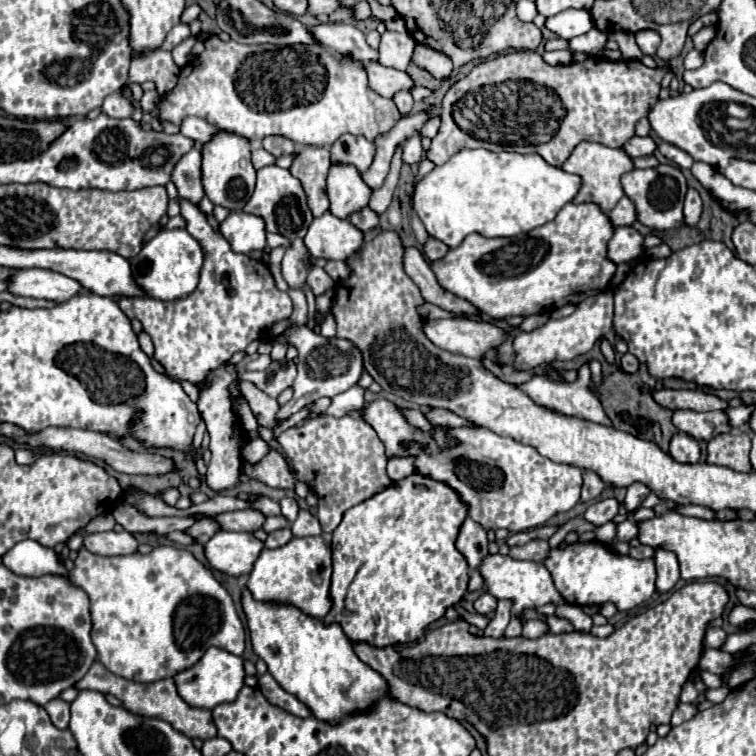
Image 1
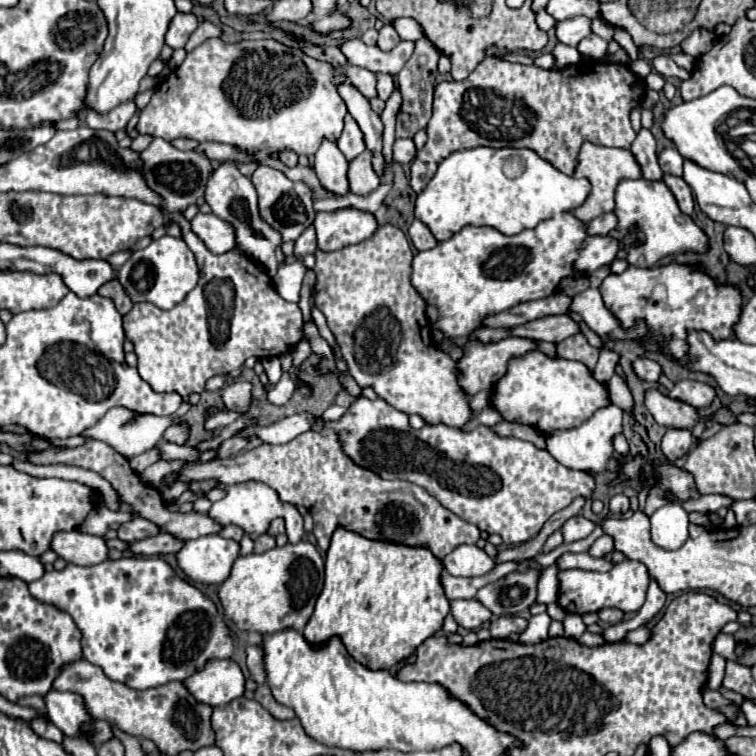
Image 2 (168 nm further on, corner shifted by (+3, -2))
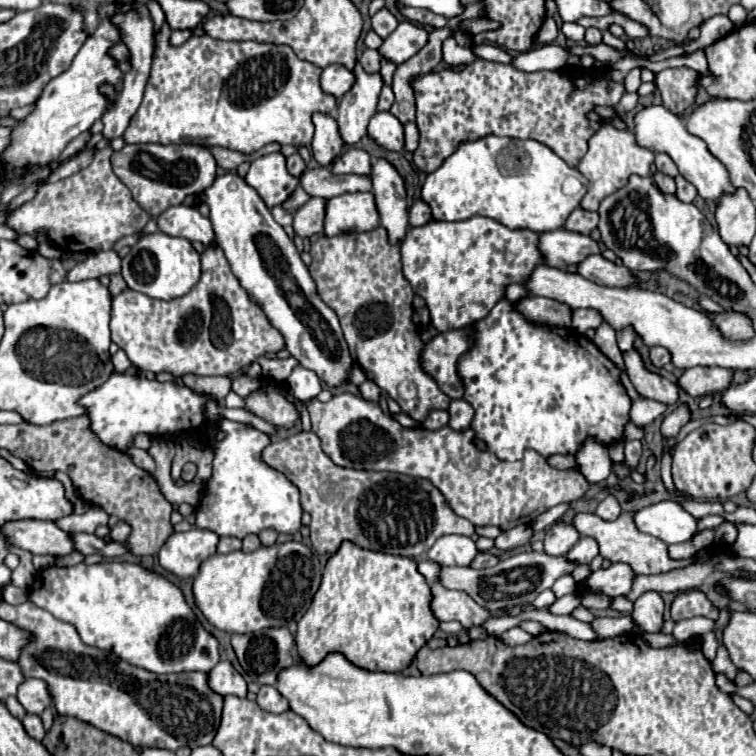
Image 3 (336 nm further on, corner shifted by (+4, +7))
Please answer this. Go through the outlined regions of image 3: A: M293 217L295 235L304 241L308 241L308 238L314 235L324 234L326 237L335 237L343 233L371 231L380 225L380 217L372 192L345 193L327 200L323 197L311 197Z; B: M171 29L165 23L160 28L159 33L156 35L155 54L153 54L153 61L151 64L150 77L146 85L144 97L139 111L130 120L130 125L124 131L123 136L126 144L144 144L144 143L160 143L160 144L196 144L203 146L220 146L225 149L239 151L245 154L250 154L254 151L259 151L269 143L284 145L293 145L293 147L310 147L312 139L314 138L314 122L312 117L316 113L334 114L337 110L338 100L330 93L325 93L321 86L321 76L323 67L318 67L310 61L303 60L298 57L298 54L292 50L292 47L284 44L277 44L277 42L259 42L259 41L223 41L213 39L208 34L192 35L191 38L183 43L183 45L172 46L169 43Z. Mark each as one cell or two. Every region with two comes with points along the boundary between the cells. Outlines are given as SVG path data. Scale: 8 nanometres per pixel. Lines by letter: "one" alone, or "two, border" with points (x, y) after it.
A: two, border (326, 200), (322, 223), (323, 233)
B: one

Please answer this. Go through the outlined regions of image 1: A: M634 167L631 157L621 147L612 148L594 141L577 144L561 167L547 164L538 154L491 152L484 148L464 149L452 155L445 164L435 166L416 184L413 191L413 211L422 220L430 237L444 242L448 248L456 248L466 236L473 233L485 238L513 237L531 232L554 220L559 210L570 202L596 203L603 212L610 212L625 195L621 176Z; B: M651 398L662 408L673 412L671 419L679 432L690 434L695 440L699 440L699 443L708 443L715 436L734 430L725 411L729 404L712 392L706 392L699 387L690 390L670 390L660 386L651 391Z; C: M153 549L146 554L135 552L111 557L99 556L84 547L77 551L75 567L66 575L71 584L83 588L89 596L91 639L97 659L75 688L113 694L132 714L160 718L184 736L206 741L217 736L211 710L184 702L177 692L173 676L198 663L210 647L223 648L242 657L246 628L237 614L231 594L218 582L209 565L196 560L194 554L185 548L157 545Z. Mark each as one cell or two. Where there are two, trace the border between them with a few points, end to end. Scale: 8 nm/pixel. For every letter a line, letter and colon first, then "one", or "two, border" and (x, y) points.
A: two, border (560, 167), (575, 173), (581, 180), (579, 189), (572, 199), (573, 201)
B: two, border (724, 410), (695, 411), (692, 409), (676, 409), (673, 413)
C: two, border (97, 658), (106, 668), (114, 673), (134, 681), (148, 683), (156, 679), (172, 677)

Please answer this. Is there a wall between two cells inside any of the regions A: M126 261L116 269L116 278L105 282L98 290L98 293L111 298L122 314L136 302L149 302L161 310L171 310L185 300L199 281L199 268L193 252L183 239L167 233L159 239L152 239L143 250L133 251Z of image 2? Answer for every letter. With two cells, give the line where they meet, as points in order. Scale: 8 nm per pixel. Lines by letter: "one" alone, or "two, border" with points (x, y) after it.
A: two, border (116, 277), (124, 290), (132, 302)

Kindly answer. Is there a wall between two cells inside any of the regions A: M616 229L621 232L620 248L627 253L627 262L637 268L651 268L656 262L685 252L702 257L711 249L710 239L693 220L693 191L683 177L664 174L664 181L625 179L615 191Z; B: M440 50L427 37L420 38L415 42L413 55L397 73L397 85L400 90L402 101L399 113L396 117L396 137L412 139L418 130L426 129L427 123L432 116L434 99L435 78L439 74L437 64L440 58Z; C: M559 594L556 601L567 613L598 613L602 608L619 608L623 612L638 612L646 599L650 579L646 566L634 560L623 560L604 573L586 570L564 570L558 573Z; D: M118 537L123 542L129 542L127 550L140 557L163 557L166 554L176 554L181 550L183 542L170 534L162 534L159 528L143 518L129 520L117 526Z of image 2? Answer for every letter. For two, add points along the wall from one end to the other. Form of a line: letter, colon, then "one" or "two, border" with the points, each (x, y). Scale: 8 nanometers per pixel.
A: two, border (664, 180), (665, 185), (673, 194), (678, 207), (684, 213), (691, 215)
B: one
C: one
D: two, border (159, 533), (144, 537), (129, 543)

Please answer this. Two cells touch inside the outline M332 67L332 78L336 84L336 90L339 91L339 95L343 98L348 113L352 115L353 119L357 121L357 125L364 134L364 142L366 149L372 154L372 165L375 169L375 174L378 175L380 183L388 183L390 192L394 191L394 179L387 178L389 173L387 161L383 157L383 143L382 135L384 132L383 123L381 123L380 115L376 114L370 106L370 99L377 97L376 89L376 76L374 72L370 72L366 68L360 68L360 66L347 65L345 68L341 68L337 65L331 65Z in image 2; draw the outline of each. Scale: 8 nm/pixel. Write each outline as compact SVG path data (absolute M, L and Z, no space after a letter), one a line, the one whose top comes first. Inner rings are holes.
M349 64L344 68L342 74L343 78L345 78L345 83L357 88L359 93L363 94L365 98L371 99L377 97L377 80L374 72Z
M331 65L332 78L336 84L336 90L343 98L348 113L357 121L357 125L364 134L364 142L366 149L372 154L372 165L375 169L375 174L378 175L380 183L388 183L390 192L394 191L394 179L387 178L389 173L387 161L383 157L382 135L384 132L383 123L381 123L380 115L376 114L370 106L370 99L365 98L359 90L345 83L343 78L344 68Z

